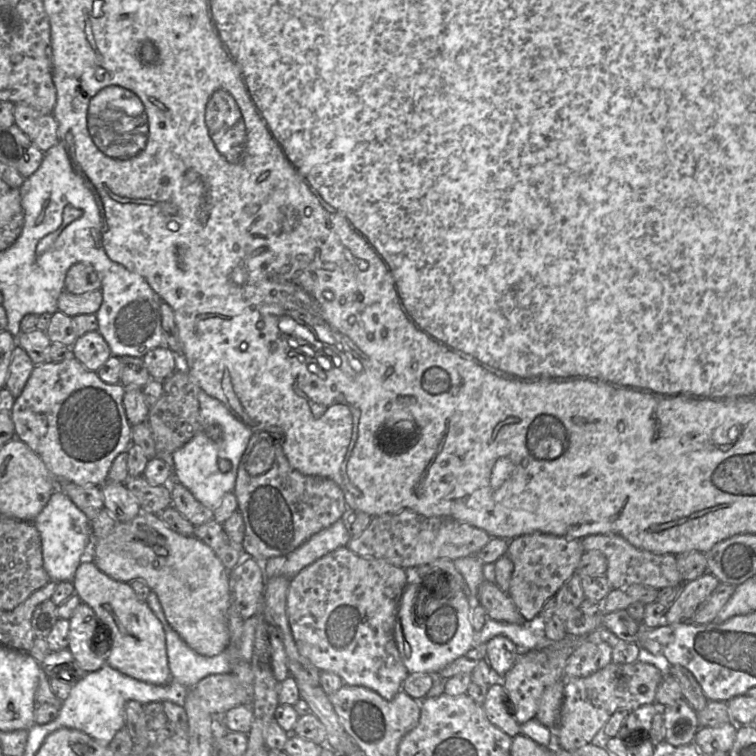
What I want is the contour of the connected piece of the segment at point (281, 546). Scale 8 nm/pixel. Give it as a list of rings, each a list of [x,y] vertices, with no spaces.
[[[279,428],[253,432],[239,462],[233,490],[238,502],[237,510],[242,514],[245,523],[242,542],[244,555],[260,563],[291,553],[311,536],[340,520],[347,510],[344,494],[334,481],[319,476],[302,475],[290,466],[283,452],[282,441],[282,431]]]

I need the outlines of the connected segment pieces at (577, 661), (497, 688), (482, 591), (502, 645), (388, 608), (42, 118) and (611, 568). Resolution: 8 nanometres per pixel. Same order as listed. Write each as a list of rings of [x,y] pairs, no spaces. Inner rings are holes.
[[[583,642],[567,660],[565,678],[588,677],[612,662],[613,648],[606,642]]]
[[[501,683],[489,686],[482,706],[488,720],[494,726],[501,729],[511,738],[521,734],[521,725],[510,710],[507,693]]]
[[[484,580],[478,588],[476,603],[482,605],[488,618],[511,624],[526,623],[509,595],[502,591],[495,582]]]
[[[498,635],[486,643],[486,660],[499,677],[513,667],[520,655],[520,649],[507,637]]]
[[[340,547],[315,561],[290,580],[286,611],[299,653],[318,670],[338,675],[348,686],[363,686],[391,701],[409,675],[395,641],[395,622],[402,594],[411,571],[382,559],[367,559]]]
[[[14,103],[14,124],[43,153],[58,143],[58,124],[52,114],[43,114],[24,103]]]
[[[593,534],[582,538],[580,541],[585,551],[598,550],[606,556],[608,566],[605,576],[612,589],[638,584],[660,590],[684,583],[675,555],[656,554],[638,549],[619,535]]]

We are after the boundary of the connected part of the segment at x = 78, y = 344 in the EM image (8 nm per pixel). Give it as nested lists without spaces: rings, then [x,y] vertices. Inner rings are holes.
[[[98,331],[78,337],[71,347],[73,356],[88,370],[97,372],[112,356],[111,350]]]

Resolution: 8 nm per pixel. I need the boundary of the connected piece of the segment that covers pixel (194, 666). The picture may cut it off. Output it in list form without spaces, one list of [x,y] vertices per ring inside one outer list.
[[[150,592],[146,603],[162,624],[165,633],[168,666],[175,681],[187,688],[194,688],[206,676],[230,673],[230,666],[224,651],[212,657],[203,656],[185,643],[167,622],[155,592]]]

